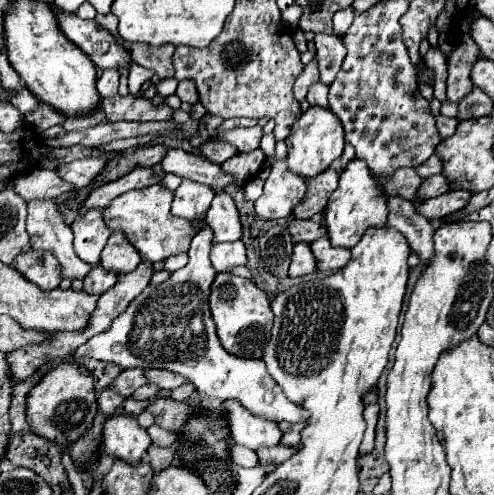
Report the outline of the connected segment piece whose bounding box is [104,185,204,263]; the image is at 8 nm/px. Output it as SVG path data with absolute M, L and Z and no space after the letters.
M164 185L156 187L146 187L146 189L136 189L136 191L126 191L124 195L116 197L106 209L104 209L104 219L112 231L122 229L128 237L130 243L140 251L142 257L150 259L152 263L166 261L168 257L188 253L192 237L204 227L204 219L192 223L188 219L178 219L170 213L170 203L172 203L172 191L168 191Z

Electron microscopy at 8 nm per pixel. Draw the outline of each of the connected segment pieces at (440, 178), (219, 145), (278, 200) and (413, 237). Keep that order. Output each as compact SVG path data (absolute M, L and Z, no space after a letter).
M434 175L434 177L424 179L424 183L420 187L420 197L430 199L430 197L438 197L446 191L450 191L450 181L444 175Z
M206 141L202 147L200 147L200 153L202 157L210 159L212 163L224 163L226 159L230 159L232 155L236 155L236 147L230 145L230 143L224 143L224 141Z
M286 159L272 163L270 175L264 183L264 193L254 203L260 219L286 219L292 215L292 207L304 199L306 181L292 173Z
M398 195L388 197L388 211L390 211L388 225L398 229L408 239L412 251L420 257L420 261L428 265L434 259L432 223L426 217L418 215L412 201L406 201L404 197L398 197Z

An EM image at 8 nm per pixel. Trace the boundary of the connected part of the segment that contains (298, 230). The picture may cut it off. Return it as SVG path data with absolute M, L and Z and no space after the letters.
M294 219L288 223L288 229L292 233L292 241L294 243L300 243L300 241L306 241L306 243L312 243L314 239L320 239L328 233L328 229L322 225L322 223L314 223L314 221L300 221L300 219Z

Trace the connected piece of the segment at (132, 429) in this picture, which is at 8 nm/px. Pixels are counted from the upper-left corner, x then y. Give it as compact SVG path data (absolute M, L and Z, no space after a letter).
M118 413L110 415L104 423L102 431L104 451L116 459L124 459L128 463L136 463L142 459L146 449L150 447L150 437L146 429L142 429L134 415Z

